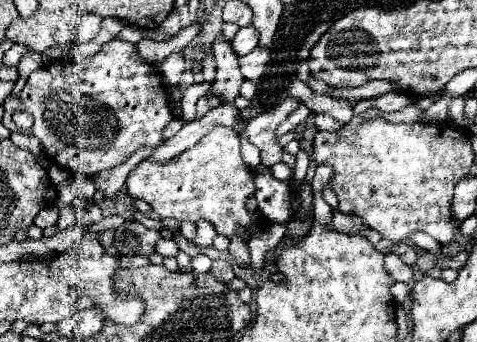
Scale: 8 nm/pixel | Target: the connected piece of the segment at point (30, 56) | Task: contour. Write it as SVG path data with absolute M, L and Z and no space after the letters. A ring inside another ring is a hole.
M30 50L24 58L20 60L18 73L20 76L28 78L30 74L43 66L40 55L34 50Z

